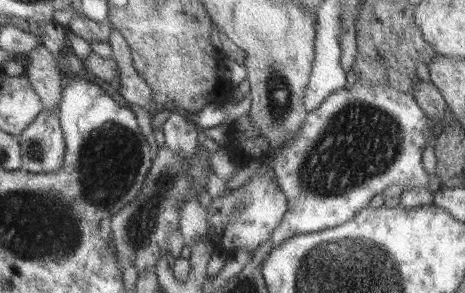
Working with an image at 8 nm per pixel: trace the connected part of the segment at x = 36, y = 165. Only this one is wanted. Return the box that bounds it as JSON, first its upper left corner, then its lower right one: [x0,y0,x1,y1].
[19,111,66,173]

